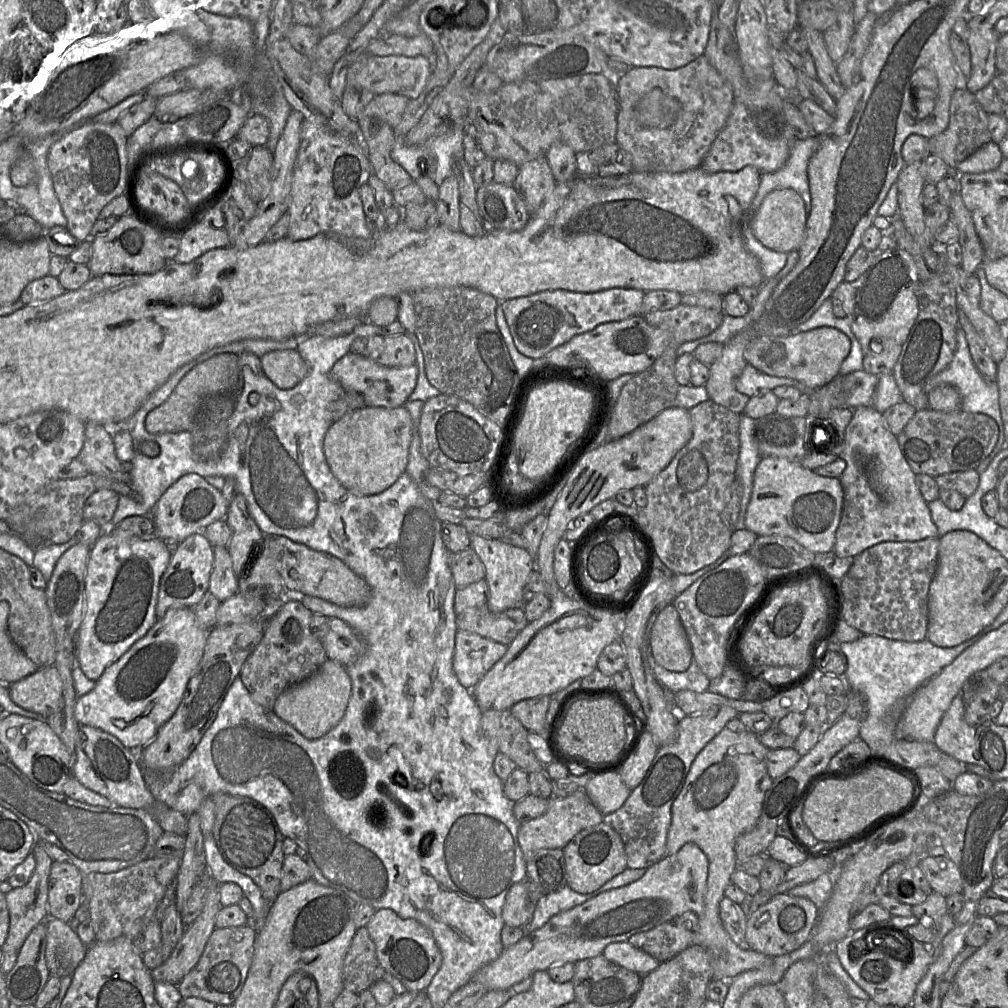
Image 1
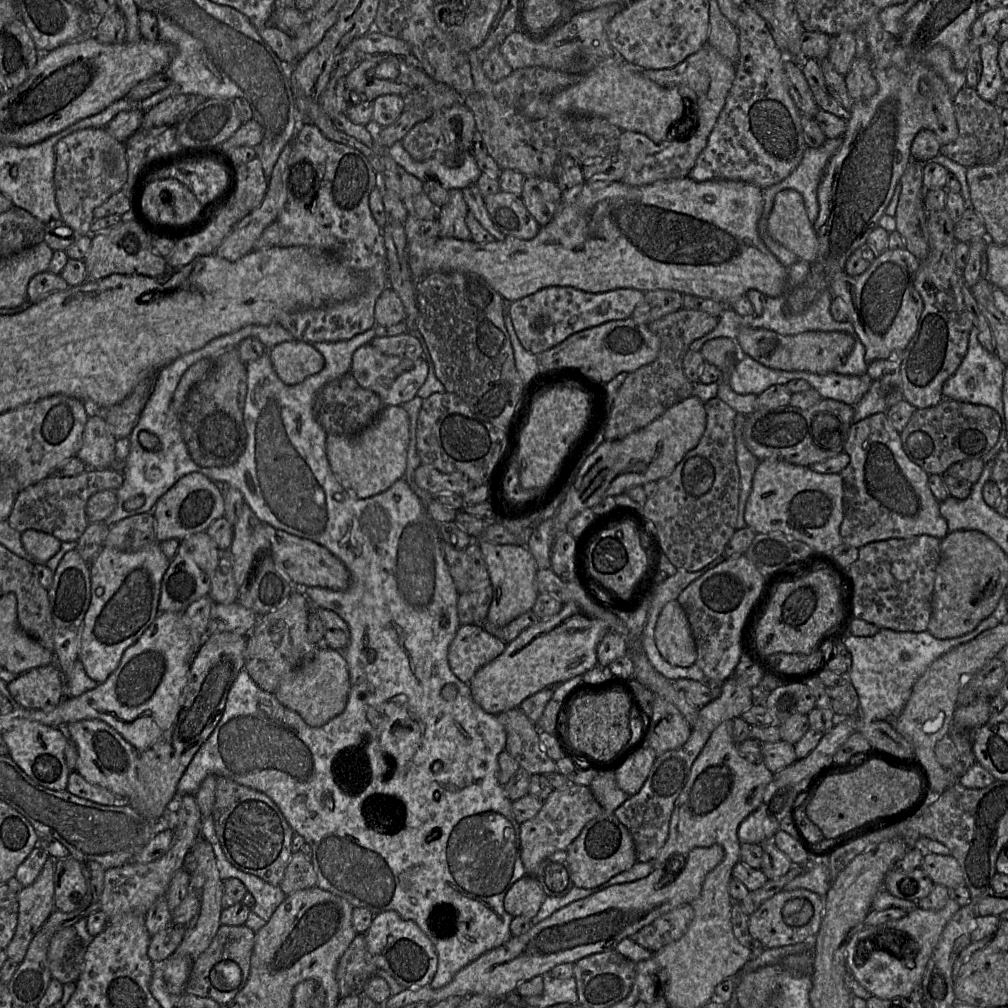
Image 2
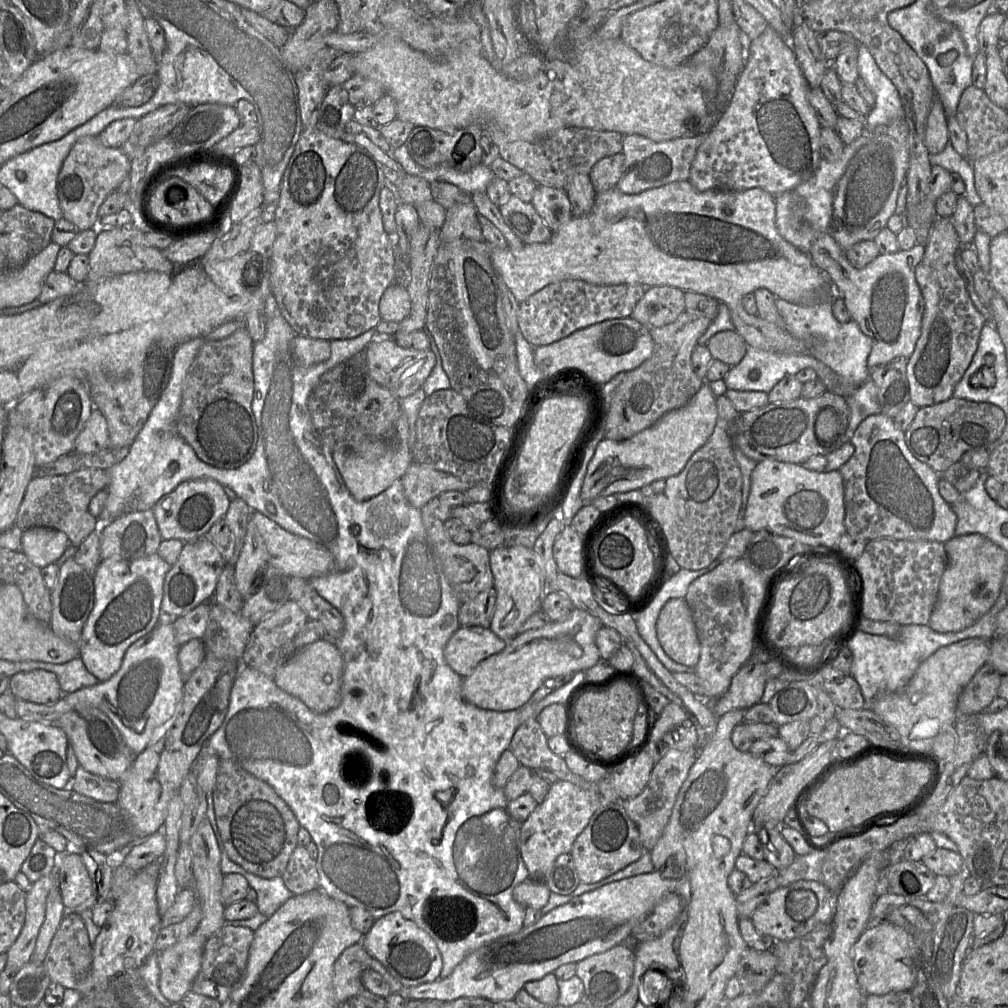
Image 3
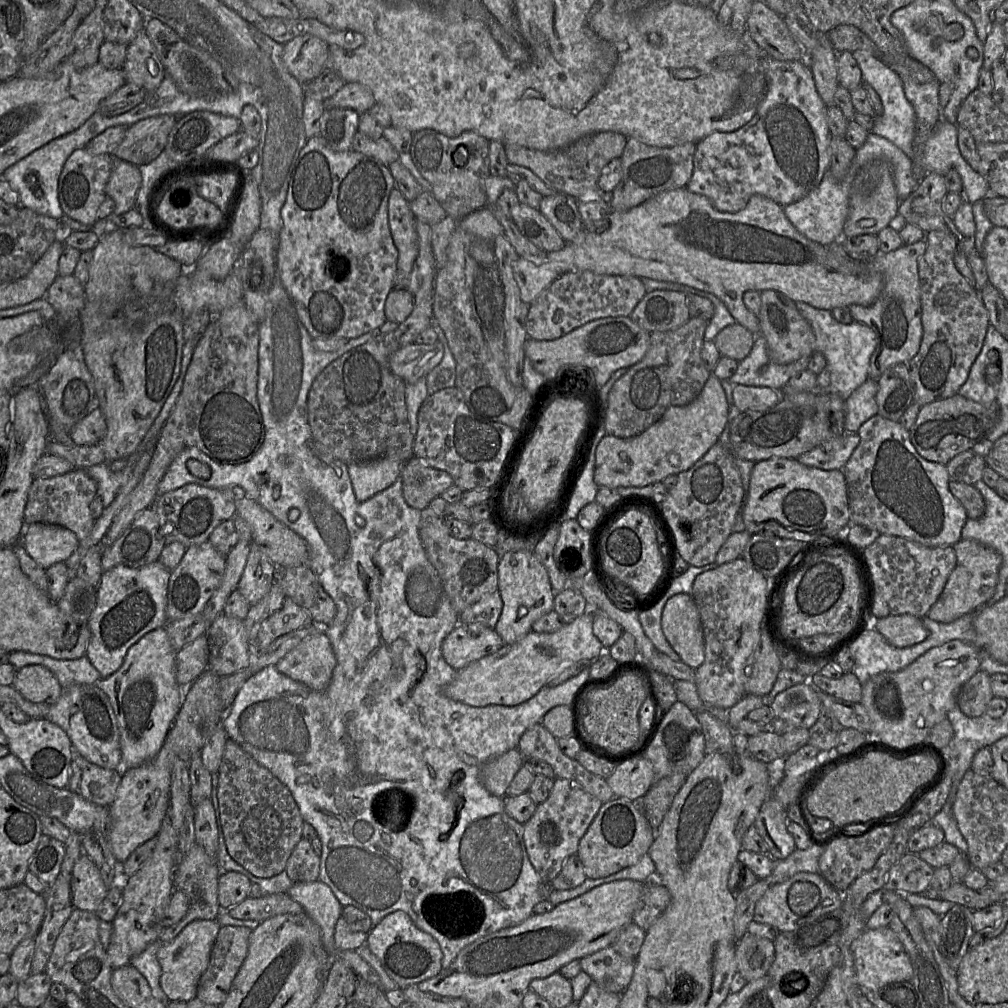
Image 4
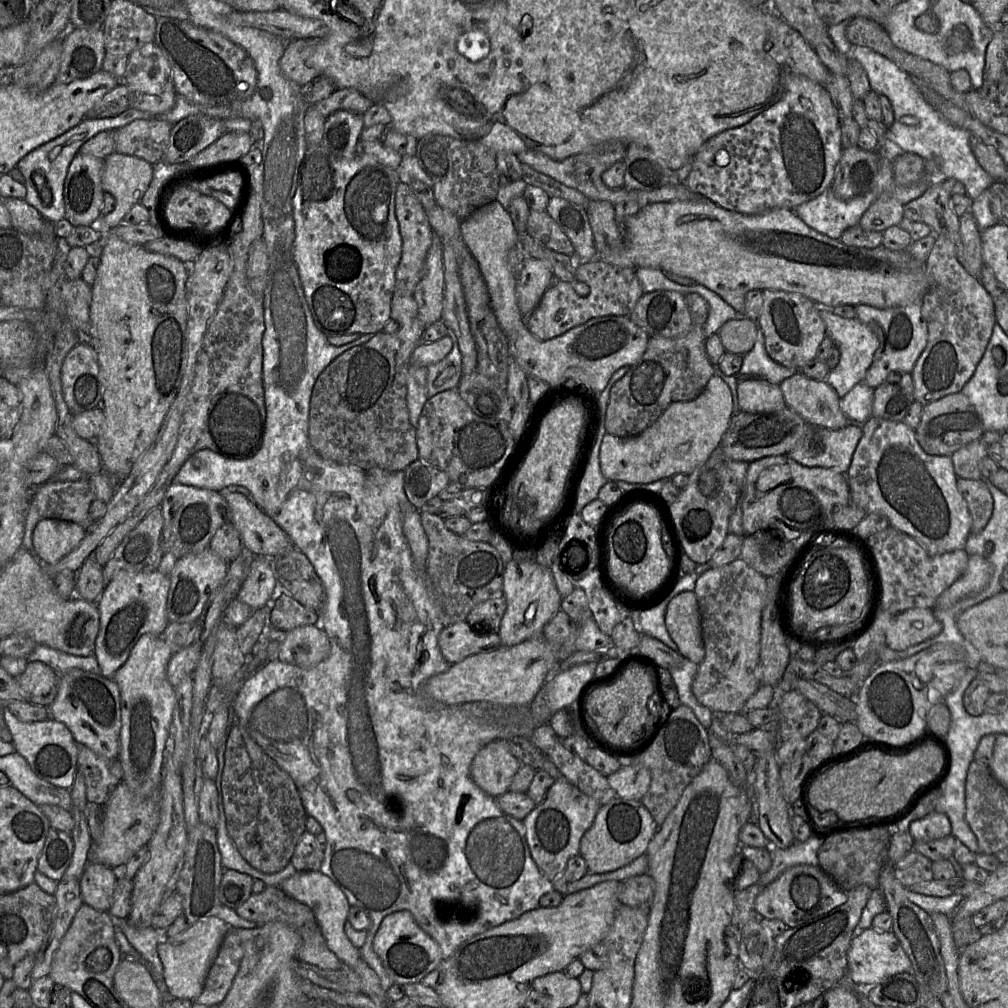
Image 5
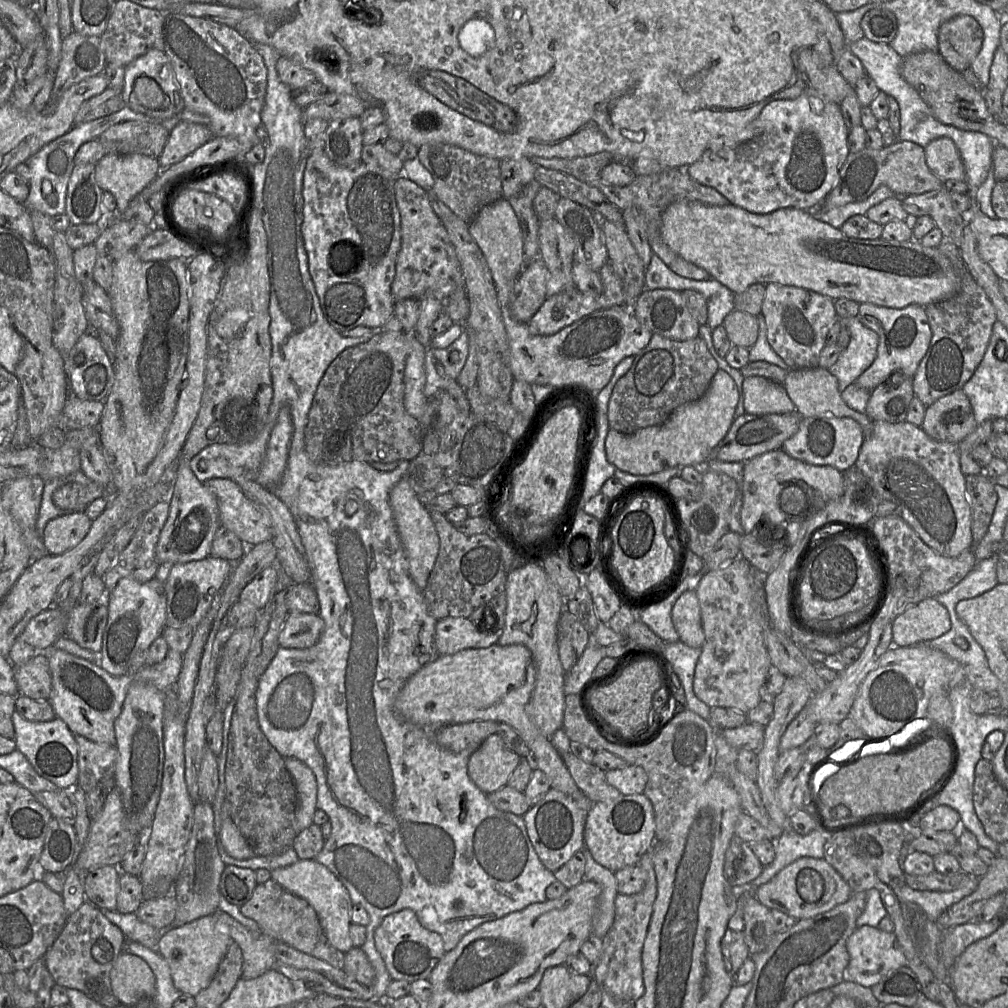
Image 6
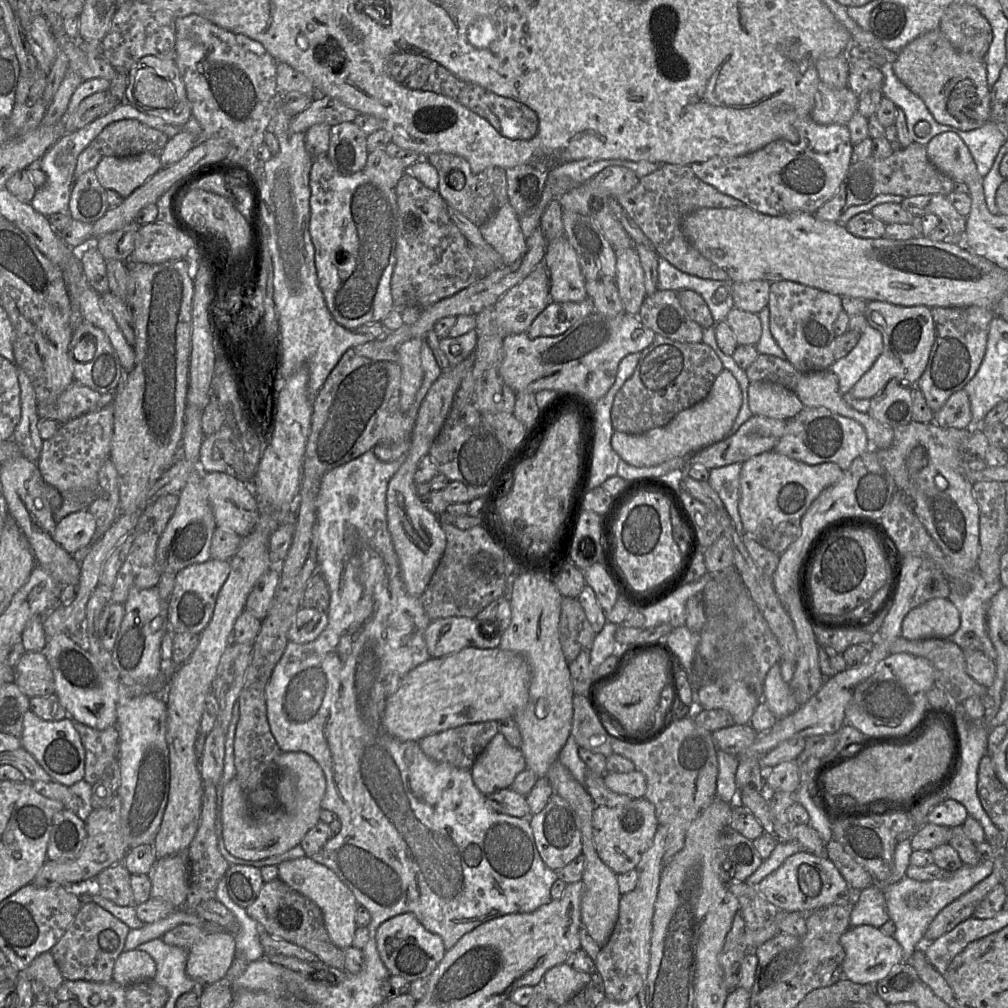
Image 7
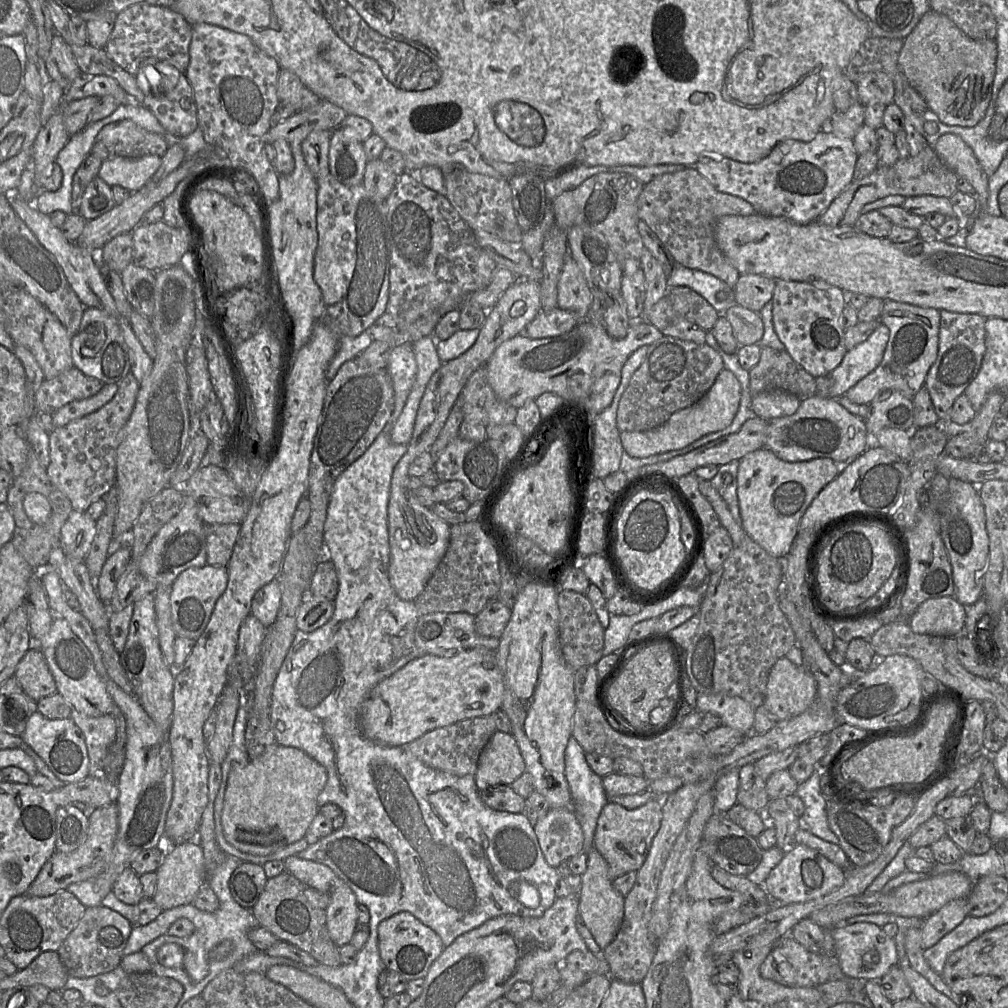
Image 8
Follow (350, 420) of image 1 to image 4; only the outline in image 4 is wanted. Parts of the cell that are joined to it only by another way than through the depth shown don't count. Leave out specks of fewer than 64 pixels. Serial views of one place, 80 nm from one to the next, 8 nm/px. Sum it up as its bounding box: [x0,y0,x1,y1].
[348,458,403,502]

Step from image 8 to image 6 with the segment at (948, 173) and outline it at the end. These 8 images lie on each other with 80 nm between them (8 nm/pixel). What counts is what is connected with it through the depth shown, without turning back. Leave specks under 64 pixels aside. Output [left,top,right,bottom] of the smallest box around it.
[822,141,944,209]

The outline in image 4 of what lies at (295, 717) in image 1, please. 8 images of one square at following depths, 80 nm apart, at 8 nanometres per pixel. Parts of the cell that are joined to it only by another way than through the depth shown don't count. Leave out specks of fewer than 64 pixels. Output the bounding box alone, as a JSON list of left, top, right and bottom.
[276,631,336,691]

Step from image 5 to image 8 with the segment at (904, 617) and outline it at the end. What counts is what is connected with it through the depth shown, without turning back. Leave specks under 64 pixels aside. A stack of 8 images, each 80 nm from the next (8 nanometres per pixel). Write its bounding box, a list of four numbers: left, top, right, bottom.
[908,596,966,636]

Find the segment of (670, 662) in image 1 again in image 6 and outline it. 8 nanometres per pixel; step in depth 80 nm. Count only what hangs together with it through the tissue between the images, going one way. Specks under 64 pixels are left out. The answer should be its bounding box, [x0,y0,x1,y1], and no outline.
[671,591,705,648]

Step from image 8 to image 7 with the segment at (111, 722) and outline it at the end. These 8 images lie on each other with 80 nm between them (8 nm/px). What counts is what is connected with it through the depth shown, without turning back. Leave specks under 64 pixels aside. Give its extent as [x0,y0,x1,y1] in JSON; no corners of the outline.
[72,720,118,785]

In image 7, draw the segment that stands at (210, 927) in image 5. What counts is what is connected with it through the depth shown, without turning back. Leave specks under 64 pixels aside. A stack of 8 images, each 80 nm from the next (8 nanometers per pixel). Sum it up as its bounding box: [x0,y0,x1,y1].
[162,924,236,993]

